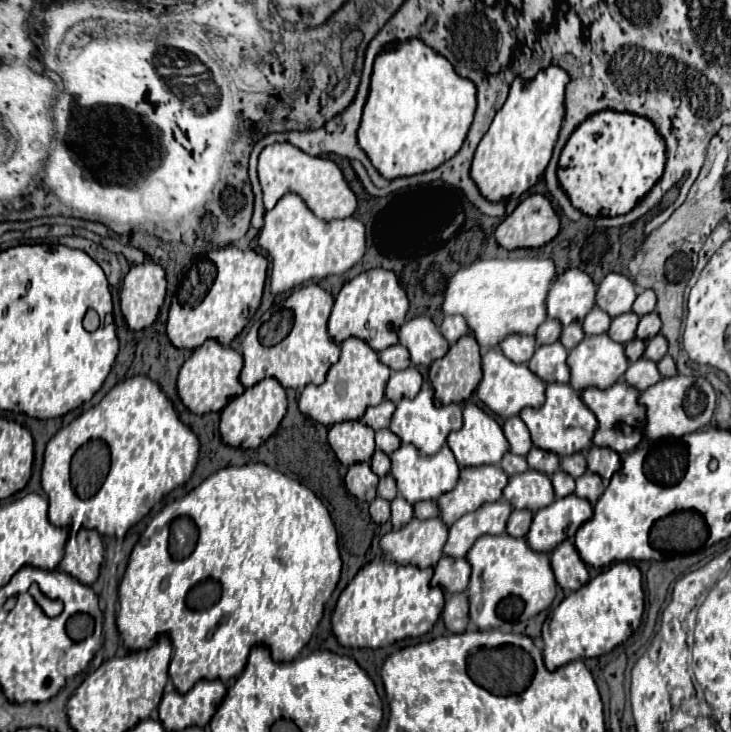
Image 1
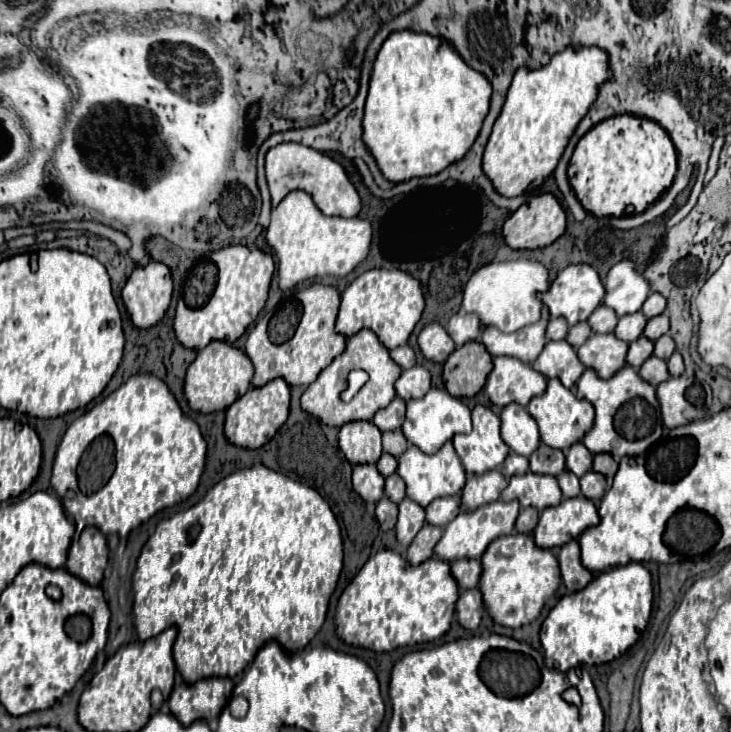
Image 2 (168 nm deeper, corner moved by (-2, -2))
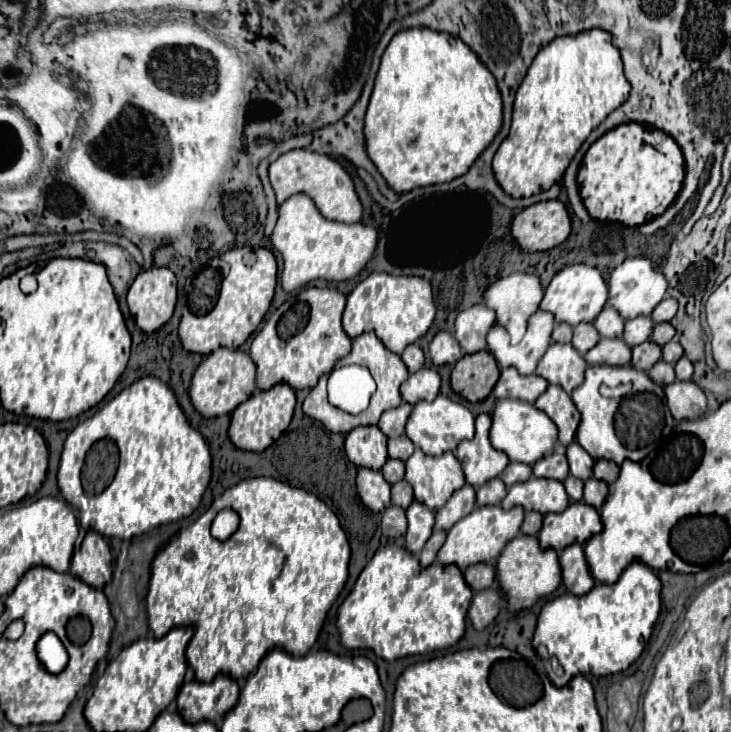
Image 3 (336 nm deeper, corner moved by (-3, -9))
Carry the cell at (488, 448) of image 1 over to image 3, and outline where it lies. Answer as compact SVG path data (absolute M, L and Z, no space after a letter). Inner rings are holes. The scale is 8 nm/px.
M480 414L476 416L476 436L472 440L464 440L456 448L456 456L462 464L466 482L474 488L482 486L490 478L496 478L508 466L508 456L492 448L488 432L490 432L490 416Z

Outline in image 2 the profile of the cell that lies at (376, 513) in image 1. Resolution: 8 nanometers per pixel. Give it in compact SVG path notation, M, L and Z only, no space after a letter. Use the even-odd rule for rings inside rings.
M383 497L383 499L377 503L375 515L377 515L377 521L379 521L381 529L383 529L383 531L389 531L389 529L393 529L395 523L397 523L397 505L391 503L387 497Z

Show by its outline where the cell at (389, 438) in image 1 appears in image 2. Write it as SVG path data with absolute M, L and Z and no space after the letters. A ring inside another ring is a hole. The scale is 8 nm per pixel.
M395 429L395 431L385 431L385 433L383 433L383 451L385 451L385 453L399 457L407 447L409 447L409 443L407 443L405 435L403 435L399 429Z

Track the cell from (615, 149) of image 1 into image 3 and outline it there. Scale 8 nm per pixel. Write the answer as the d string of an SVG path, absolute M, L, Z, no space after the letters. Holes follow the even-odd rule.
M638 122L620 124L598 138L578 170L580 194L590 216L626 226L642 226L658 218L678 196L682 180L684 156L676 140L658 128Z

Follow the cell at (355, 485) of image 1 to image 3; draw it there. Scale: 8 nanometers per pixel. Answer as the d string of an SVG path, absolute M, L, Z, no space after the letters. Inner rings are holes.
M360 468L356 490L360 500L374 512L384 512L390 506L390 484L378 470Z

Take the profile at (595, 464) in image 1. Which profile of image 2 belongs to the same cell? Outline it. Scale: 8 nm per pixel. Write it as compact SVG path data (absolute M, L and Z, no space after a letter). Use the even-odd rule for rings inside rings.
M607 453L595 455L591 469L593 469L595 473L605 475L607 479L613 479L613 475L615 475L615 471L617 471L617 461L613 459L613 455L607 455Z

